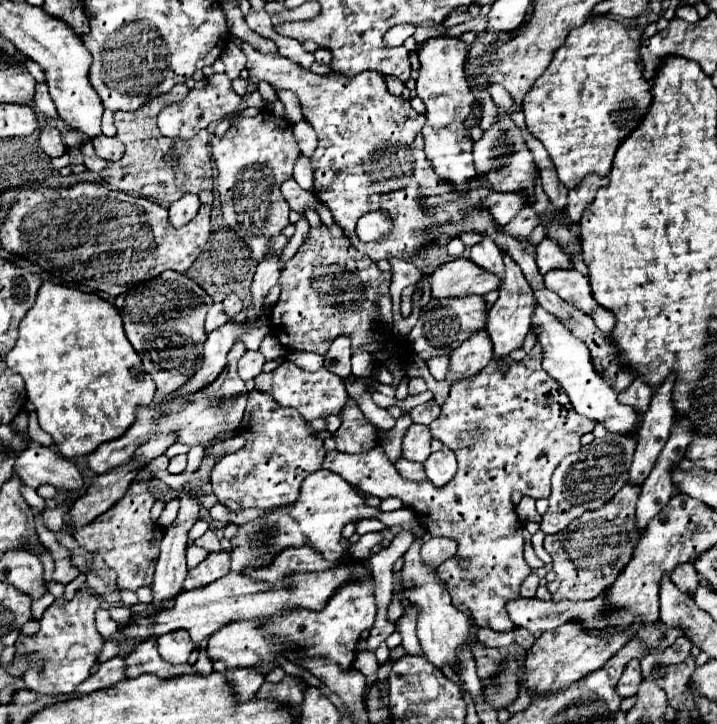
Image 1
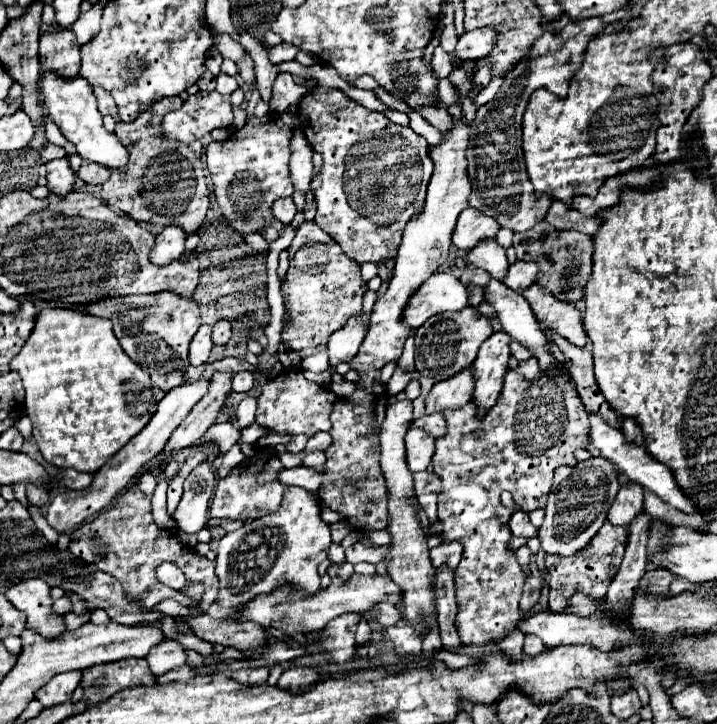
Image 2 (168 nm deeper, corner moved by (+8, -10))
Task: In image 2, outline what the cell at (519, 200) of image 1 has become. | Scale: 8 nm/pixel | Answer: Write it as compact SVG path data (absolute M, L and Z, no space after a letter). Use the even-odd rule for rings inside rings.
M466 208L458 216L458 224L452 234L452 244L458 250L472 250L482 240L494 240L498 230L500 224L494 218L482 214L476 208Z

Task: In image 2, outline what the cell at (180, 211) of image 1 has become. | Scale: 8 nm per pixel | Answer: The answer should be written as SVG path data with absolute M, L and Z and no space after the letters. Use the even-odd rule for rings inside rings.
M166 226L156 236L156 244L150 252L150 260L154 264L170 264L172 260L180 258L180 254L184 252L184 240L186 240L186 234L182 228Z

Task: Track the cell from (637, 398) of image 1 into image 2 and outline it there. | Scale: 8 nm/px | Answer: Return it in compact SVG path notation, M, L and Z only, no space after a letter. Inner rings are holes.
M624 418L622 432L624 432L626 440L630 440L630 442L634 442L638 446L644 444L644 434L642 434L642 430L640 430L640 426L638 426L638 422L634 418Z

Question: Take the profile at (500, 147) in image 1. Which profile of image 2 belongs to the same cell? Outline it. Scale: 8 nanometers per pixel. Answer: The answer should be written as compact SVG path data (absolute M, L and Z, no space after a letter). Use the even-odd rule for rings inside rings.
M588 18L582 22L570 22L560 32L546 32L540 36L528 56L518 62L512 74L506 76L498 94L492 102L484 104L472 122L470 146L466 150L468 174L472 180L470 206L482 210L486 216L498 220L502 228L510 228L512 232L526 232L536 222L540 222L548 210L548 202L540 202L532 190L532 182L526 174L524 156L522 156L522 112L526 110L528 98L536 88L548 88L556 96L566 96L568 82L572 74L578 70L582 62L582 54L586 44L604 32L602 18ZM512 198L512 200L508 200ZM528 218L528 222L526 222Z

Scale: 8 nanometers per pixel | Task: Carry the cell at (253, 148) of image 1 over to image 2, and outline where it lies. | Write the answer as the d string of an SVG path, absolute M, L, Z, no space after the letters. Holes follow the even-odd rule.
M276 116L274 118L252 118L244 128L236 130L224 142L210 142L206 148L206 162L214 182L216 202L232 226L234 232L244 238L248 232L258 232L262 226L272 222L272 204L276 198L290 196L294 192L288 176L292 130Z

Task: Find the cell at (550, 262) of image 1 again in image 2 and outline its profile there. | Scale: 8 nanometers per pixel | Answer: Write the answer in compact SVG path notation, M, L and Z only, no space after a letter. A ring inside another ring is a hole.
M518 260L516 264L510 266L508 276L504 280L504 284L516 292L524 292L526 288L530 288L536 278L540 274L540 264L538 262L522 262Z

